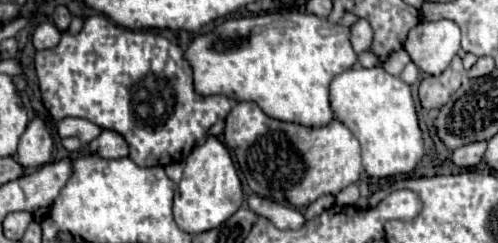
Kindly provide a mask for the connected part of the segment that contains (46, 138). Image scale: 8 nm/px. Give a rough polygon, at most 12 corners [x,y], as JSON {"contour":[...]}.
{"contour":[[35,118],[21,136],[17,162],[39,168],[51,162],[53,140]]}

